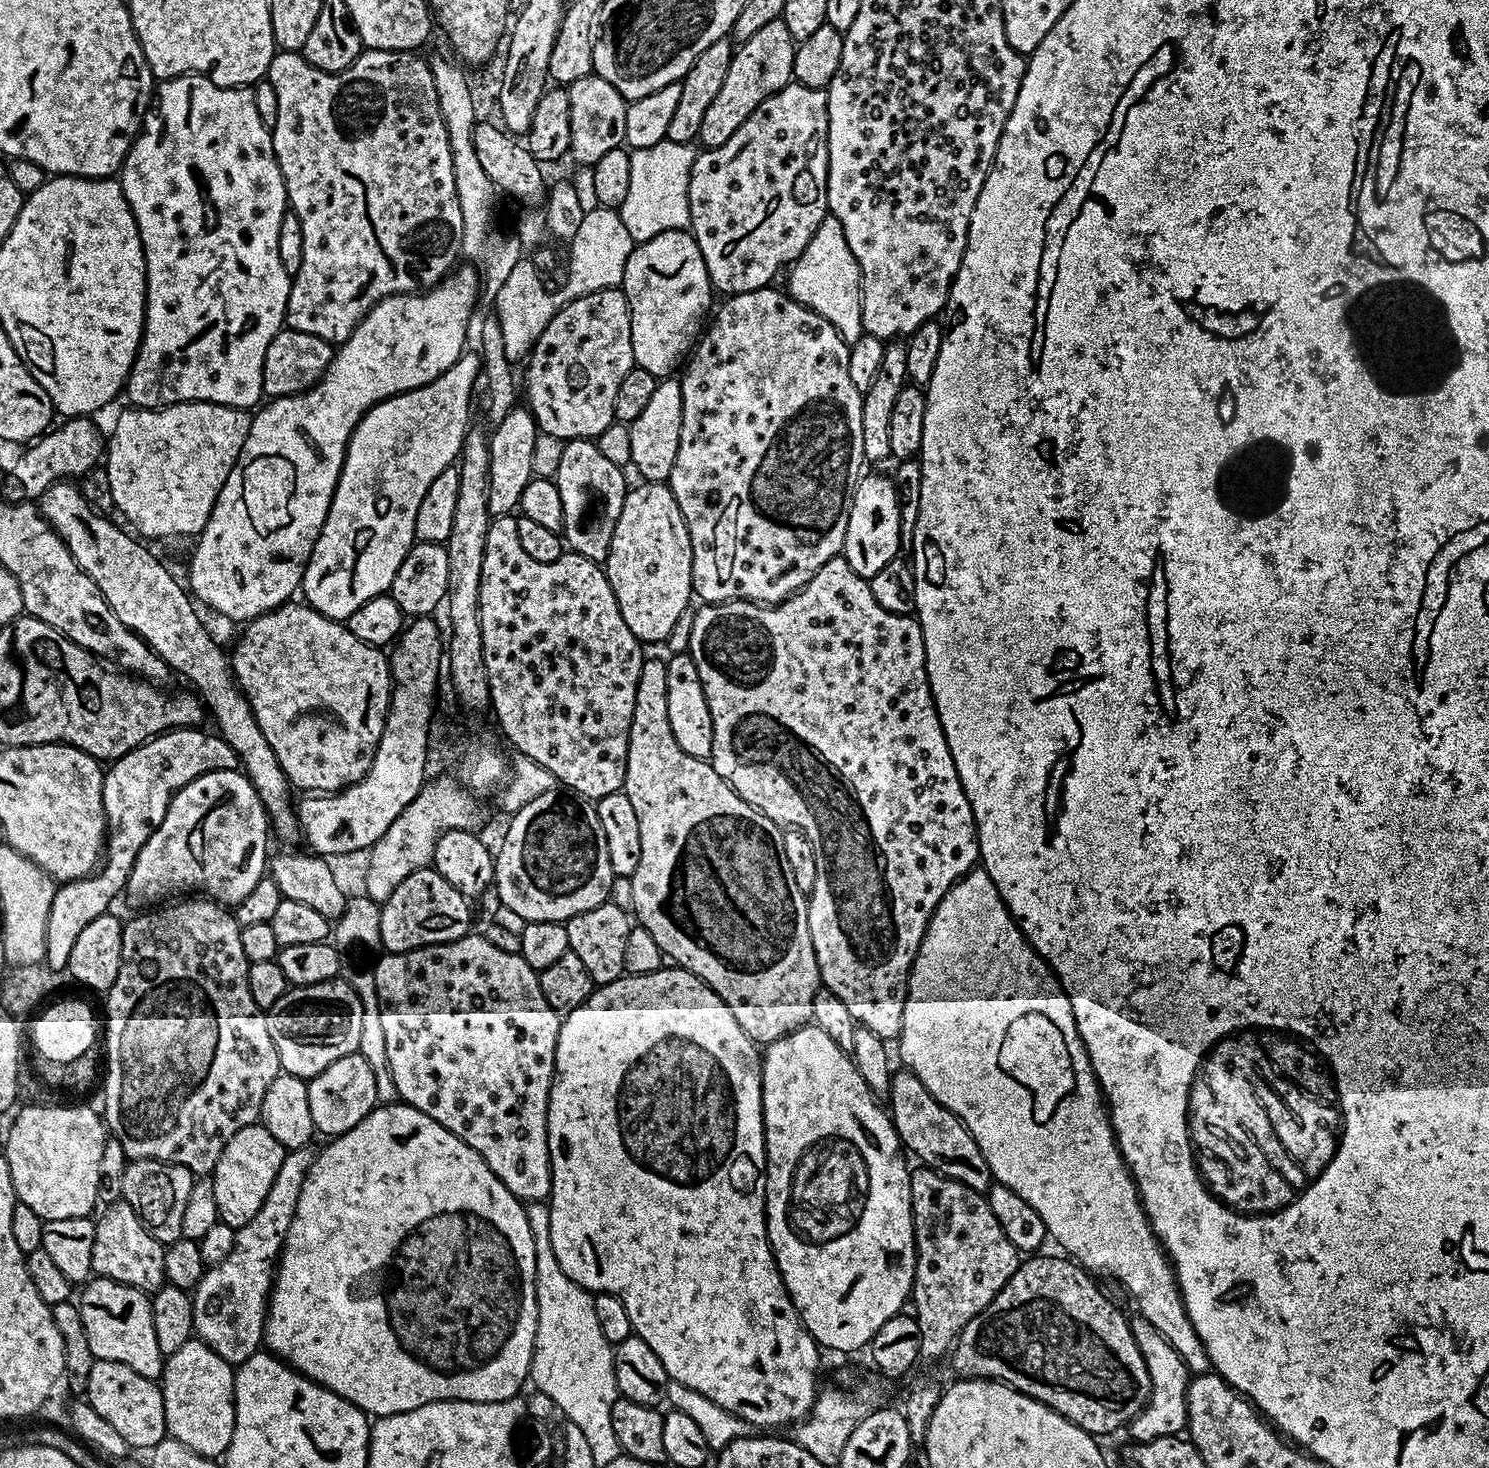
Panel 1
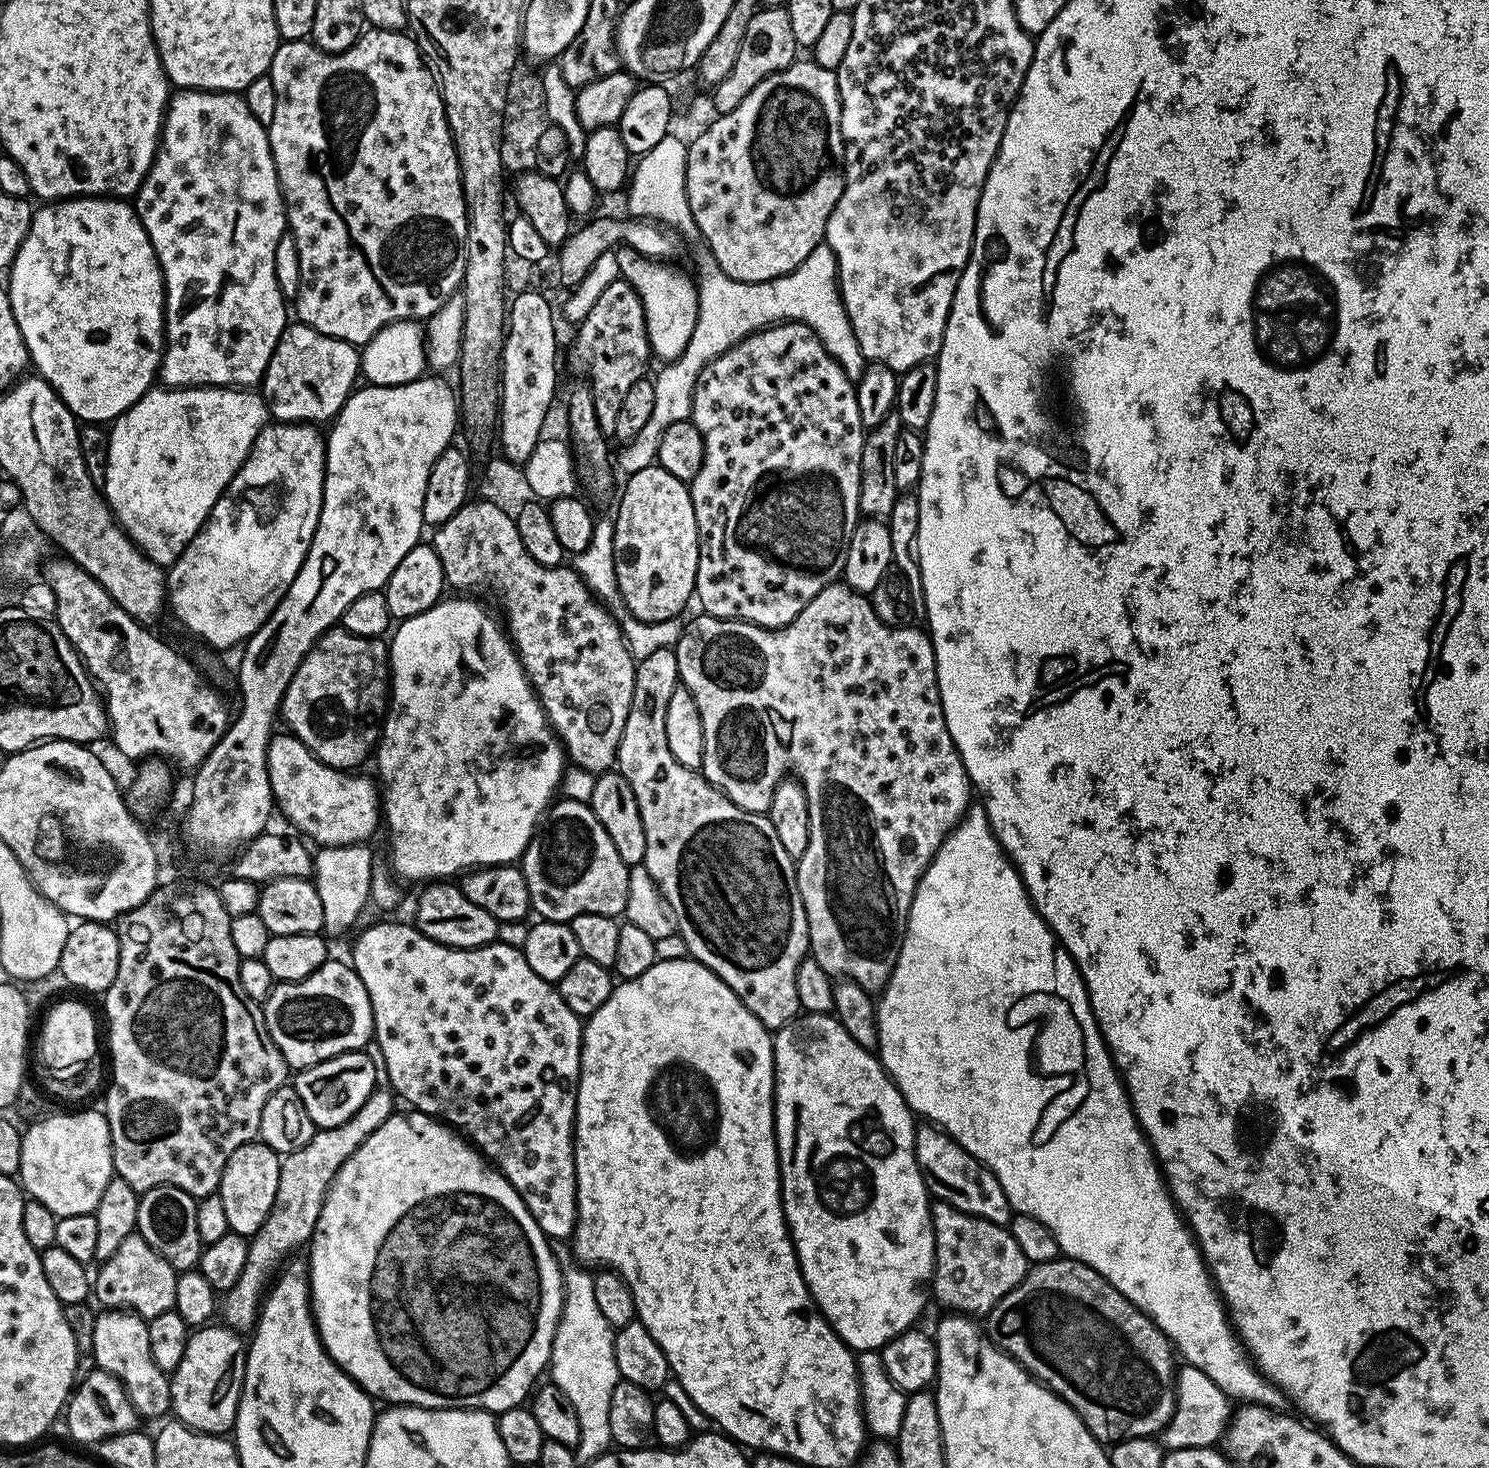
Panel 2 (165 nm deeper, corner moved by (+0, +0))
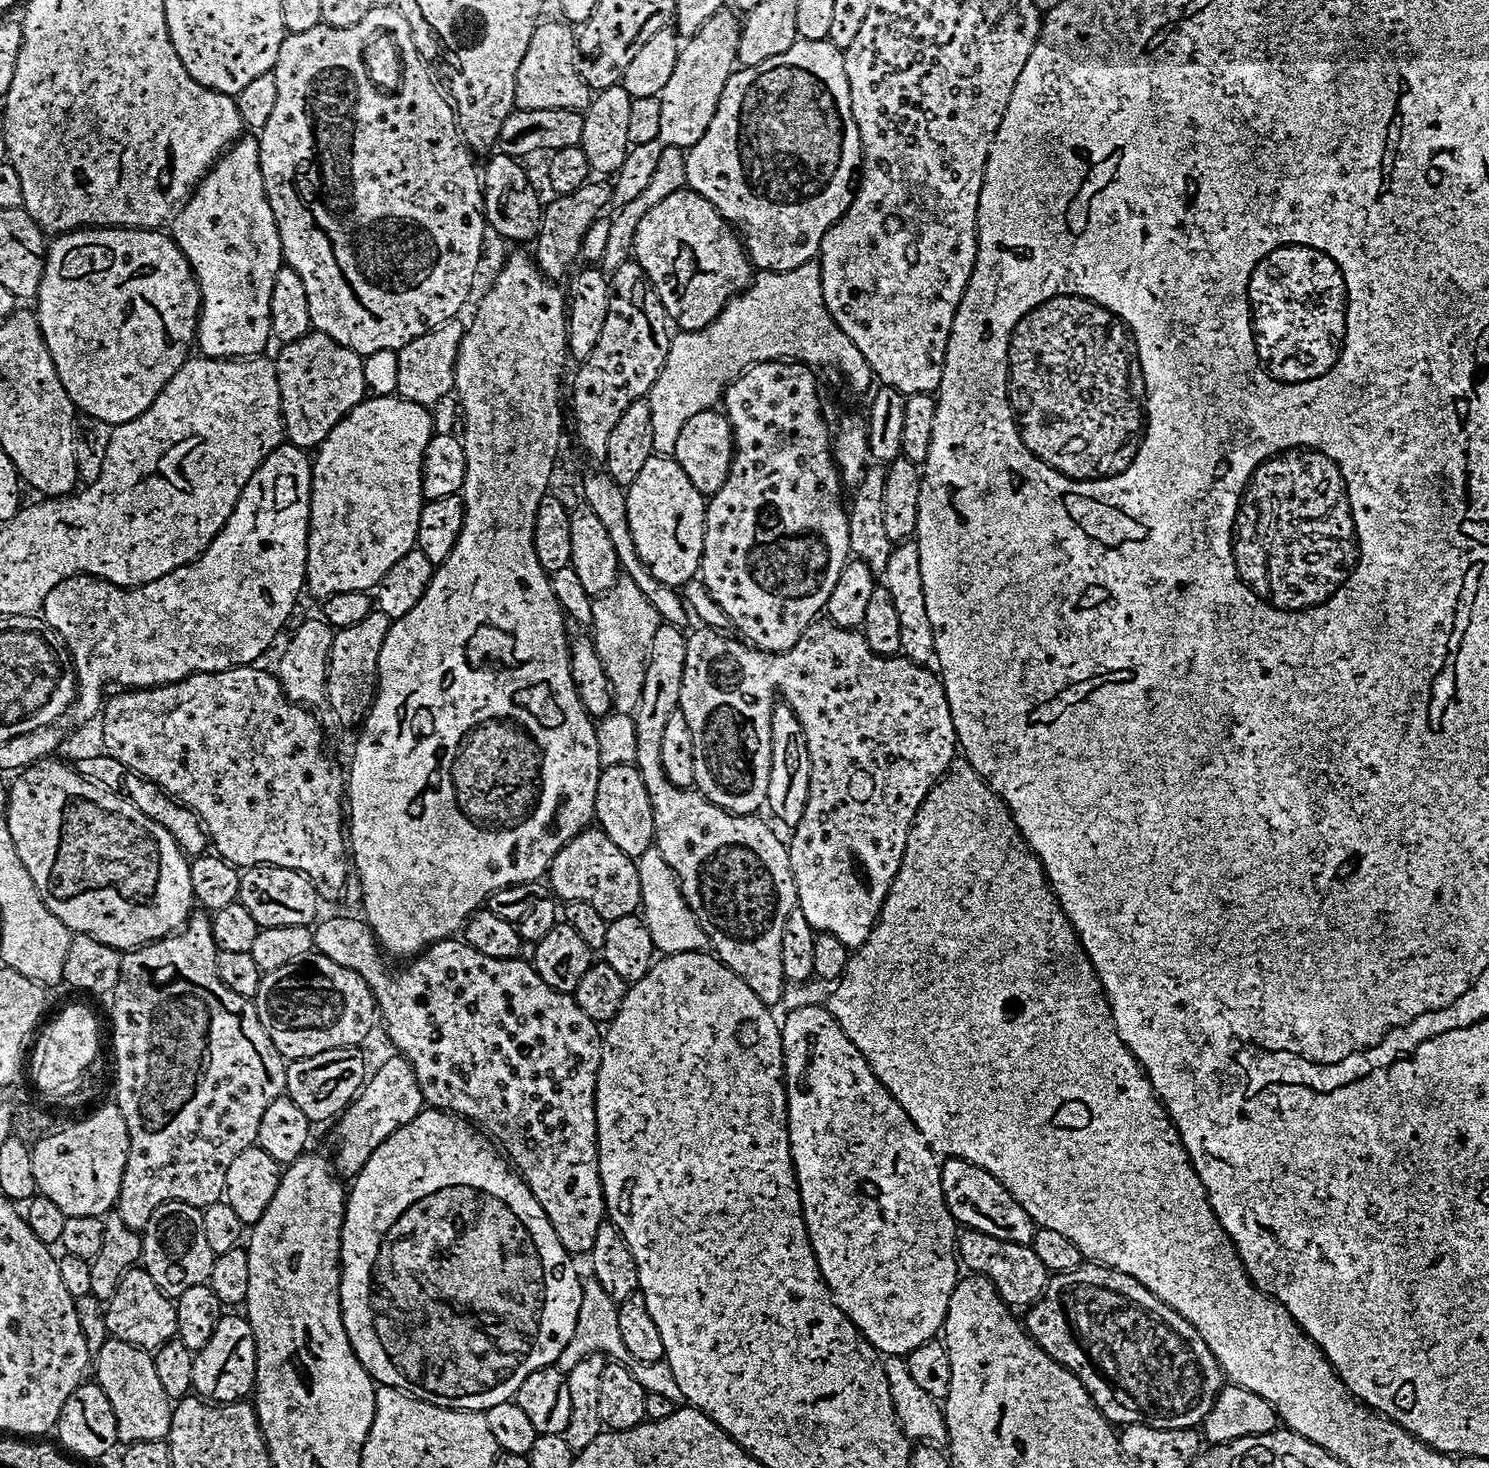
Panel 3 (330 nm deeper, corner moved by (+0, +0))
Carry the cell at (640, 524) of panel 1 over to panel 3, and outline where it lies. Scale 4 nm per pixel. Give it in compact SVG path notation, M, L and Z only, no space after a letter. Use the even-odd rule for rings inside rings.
M654 454L638 470L638 478L626 490L626 514L634 546L638 546L638 558L646 562L658 582L679 589L699 573L705 507L706 497L686 478L686 470L672 456Z

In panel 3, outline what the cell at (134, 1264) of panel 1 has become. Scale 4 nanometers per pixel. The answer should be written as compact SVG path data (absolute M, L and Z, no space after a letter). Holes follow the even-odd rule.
M142 1266L131 1268L122 1278L122 1282L118 1282L118 1290L114 1290L112 1297L106 1301L104 1321L111 1339L130 1342L130 1346L155 1350L158 1346L177 1339L178 1318L176 1317L176 1305L167 1294L162 1290L158 1290L158 1285L155 1284L154 1278L150 1278L150 1274Z

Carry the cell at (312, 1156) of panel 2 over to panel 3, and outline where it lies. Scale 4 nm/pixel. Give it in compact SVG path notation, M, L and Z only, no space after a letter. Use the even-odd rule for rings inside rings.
M392 1054L389 1060L384 1060L376 1068L376 1073L369 1075L364 1081L363 1088L356 1093L352 1103L340 1113L336 1124L336 1160L334 1156L334 1171L341 1178L354 1178L362 1170L362 1166L370 1158L370 1154L374 1154L374 1150L378 1150L378 1146L382 1146L382 1142L386 1142L386 1138L390 1138L390 1134L394 1134L394 1130L398 1130L402 1126L406 1126L406 1122L410 1122L425 1107L422 1098L422 1090L418 1086L418 1078L414 1074L414 1070L410 1066L410 1062L406 1057L399 1054Z

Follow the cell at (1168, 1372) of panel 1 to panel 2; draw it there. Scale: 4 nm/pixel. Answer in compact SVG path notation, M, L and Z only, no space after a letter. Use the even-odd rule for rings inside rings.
M1184 1366L1176 1373L1176 1409L1172 1420L1162 1433L1165 1449L1173 1448L1211 1448L1224 1439L1224 1432L1234 1416L1234 1404L1230 1397L1202 1370Z

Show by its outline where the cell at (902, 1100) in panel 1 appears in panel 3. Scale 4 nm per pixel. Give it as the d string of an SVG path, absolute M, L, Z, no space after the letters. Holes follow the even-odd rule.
M948 1158L940 1164L940 1181L944 1201L957 1225L990 1234L990 1238L1002 1238L1002 1242L1031 1245L1037 1225L1032 1223L1030 1214L1022 1210L1010 1190L1006 1190L1006 1186L1002 1186L998 1178L994 1178L994 1174L965 1160Z

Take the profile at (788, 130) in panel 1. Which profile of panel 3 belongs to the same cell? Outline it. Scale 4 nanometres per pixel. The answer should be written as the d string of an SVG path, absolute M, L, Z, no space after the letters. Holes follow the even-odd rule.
M797 38L790 50L782 50L758 66L737 67L718 98L706 132L687 149L684 161L687 187L702 194L739 233L757 269L785 272L813 259L830 226L851 206L854 181L862 164L843 51L828 40Z

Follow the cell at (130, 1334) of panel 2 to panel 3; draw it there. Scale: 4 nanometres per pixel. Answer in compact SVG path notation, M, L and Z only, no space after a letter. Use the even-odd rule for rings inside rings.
M109 1338L105 1340L102 1350L94 1354L94 1372L95 1368L95 1383L100 1385L106 1398L110 1398L110 1406L114 1406L116 1438L121 1445L167 1437L174 1404L169 1400L166 1390L162 1390L162 1381L154 1370L149 1349Z

